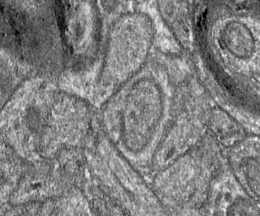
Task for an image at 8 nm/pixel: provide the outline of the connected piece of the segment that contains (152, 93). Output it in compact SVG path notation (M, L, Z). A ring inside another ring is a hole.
M140 80L130 93L123 112L123 140L127 148L140 151L148 143L160 116L158 86L152 80Z

